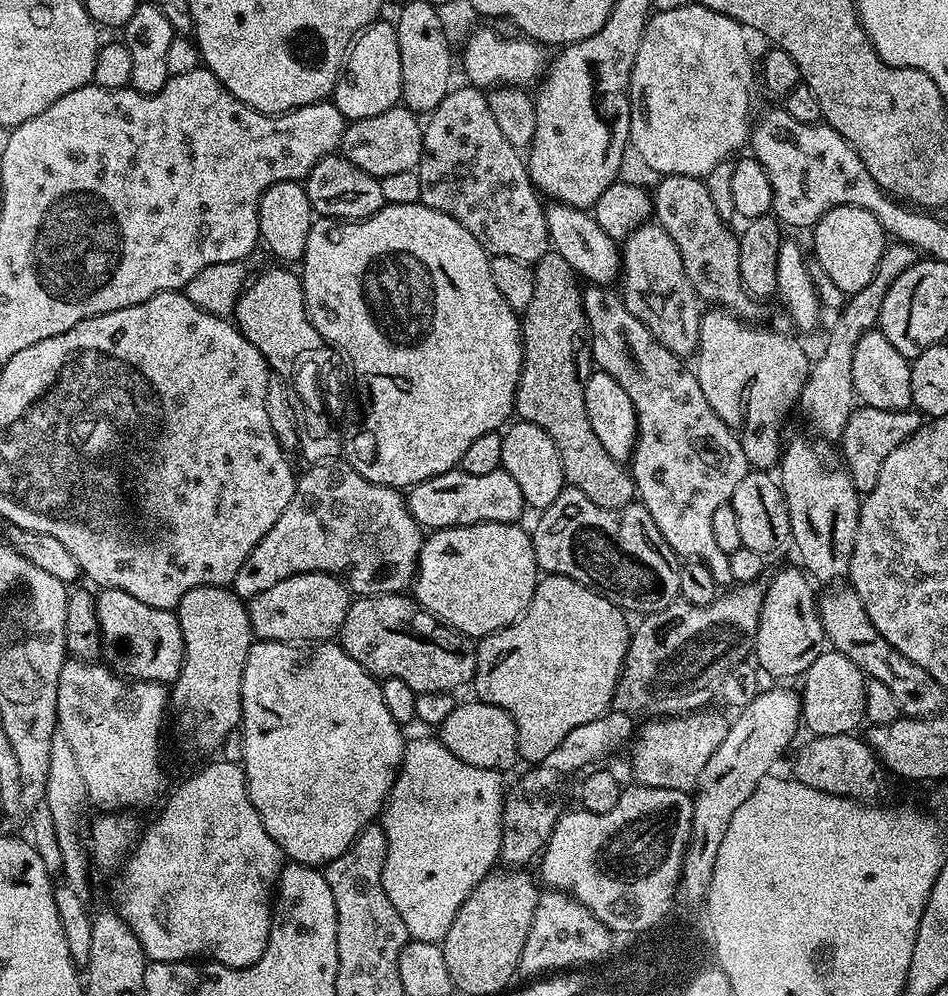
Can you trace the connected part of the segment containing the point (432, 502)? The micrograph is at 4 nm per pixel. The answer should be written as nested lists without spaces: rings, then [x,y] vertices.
[[[459,470],[438,474],[434,478],[413,484],[411,488],[407,489],[406,499],[410,514],[424,530],[457,528],[467,524],[515,524],[521,519],[519,516],[526,512],[522,490],[518,490],[518,482],[514,482],[514,478],[510,478],[510,474],[506,474],[502,470],[473,476]]]

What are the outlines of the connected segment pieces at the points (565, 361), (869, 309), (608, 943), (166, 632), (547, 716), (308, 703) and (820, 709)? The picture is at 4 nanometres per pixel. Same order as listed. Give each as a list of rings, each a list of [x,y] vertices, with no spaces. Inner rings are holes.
[[[549,250],[534,265],[534,298],[522,314],[520,335],[524,345],[524,361],[520,367],[520,384],[516,388],[514,412],[517,417],[550,434],[562,462],[562,474],[571,487],[577,488],[590,502],[603,508],[623,508],[633,503],[636,486],[632,483],[632,473],[621,461],[610,458],[598,442],[598,434],[590,426],[586,414],[586,382],[594,371],[592,345],[588,334],[588,319],[584,313],[582,281],[576,272],[562,258],[562,254]]]
[[[892,242],[885,247],[882,258],[878,262],[878,270],[874,274],[874,278],[866,286],[862,286],[862,290],[851,293],[840,311],[835,313],[836,321],[832,324],[832,329],[828,332],[828,341],[824,344],[824,349],[820,352],[820,357],[813,359],[810,364],[808,381],[802,386],[800,398],[798,401],[798,412],[804,415],[804,420],[808,423],[808,428],[813,432],[813,437],[821,436],[821,441],[838,442],[842,438],[842,434],[846,430],[846,422],[850,418],[850,414],[857,407],[858,397],[854,390],[854,382],[852,381],[852,366],[854,364],[854,346],[858,346],[858,338],[862,338],[862,334],[873,331],[877,327],[880,319],[880,311],[882,310],[882,302],[886,302],[886,290],[890,290],[890,286],[894,286],[894,282],[898,279],[907,268],[914,266],[918,259],[916,249],[908,244]]]
[[[555,890],[541,891],[538,906],[534,910],[534,922],[530,934],[526,934],[526,946],[520,955],[521,973],[536,978],[541,974],[555,974],[561,970],[576,970],[580,964],[592,964],[600,960],[612,948],[614,933],[594,914],[582,906],[573,896]]]
[[[103,589],[96,596],[100,623],[102,660],[119,676],[130,680],[149,680],[171,685],[184,665],[184,635],[175,611],[146,606],[138,598],[130,598],[126,590]]]
[[[545,575],[537,583],[534,598],[524,615],[505,628],[491,632],[476,644],[475,699],[498,706],[514,718],[518,734],[519,759],[539,765],[578,726],[594,722],[612,707],[616,684],[624,669],[630,639],[629,617],[592,588],[565,576]]]
[[[262,640],[253,643],[250,654],[246,658],[246,670],[242,674],[242,731],[244,733],[244,779],[248,781],[248,797],[262,818],[262,826],[266,826],[266,834],[278,842],[285,857],[293,864],[311,864],[323,866],[334,858],[338,858],[360,833],[381,815],[382,809],[396,781],[396,773],[400,770],[400,761],[404,758],[406,736],[403,736],[401,725],[390,718],[390,710],[386,710],[386,701],[382,698],[381,681],[372,676],[365,668],[358,666],[350,654],[336,642],[316,642],[311,646],[299,644],[283,644],[273,640]]]
[[[825,650],[805,670],[802,677],[804,688],[800,692],[800,710],[802,724],[809,728],[812,736],[833,736],[834,734],[852,734],[859,724],[865,723],[866,677],[864,671],[841,652]]]

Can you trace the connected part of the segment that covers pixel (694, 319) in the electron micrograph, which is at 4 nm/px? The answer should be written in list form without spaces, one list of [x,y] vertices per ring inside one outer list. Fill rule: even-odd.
[[[643,224],[622,242],[622,284],[623,280],[622,299],[626,310],[630,310],[666,350],[681,358],[691,357],[698,346],[702,301],[690,278],[686,278],[686,266],[682,266],[682,254],[678,254],[674,238],[666,234],[661,224]]]

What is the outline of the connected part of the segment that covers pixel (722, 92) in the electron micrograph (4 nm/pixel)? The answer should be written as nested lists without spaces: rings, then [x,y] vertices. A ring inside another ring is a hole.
[[[685,2],[674,10],[665,12],[653,11],[648,17],[648,25],[644,28],[642,42],[638,46],[638,54],[634,58],[632,74],[628,77],[628,109],[630,110],[630,130],[628,139],[631,151],[636,151],[636,156],[652,172],[660,172],[665,176],[695,176],[703,178],[718,166],[718,162],[729,159],[733,154],[739,153],[740,147],[747,145],[750,140],[750,120],[748,124],[748,111],[752,108],[752,76],[754,80],[754,64],[752,68],[752,56],[748,53],[748,40],[746,29],[734,18],[726,14],[718,14],[698,2]]]

